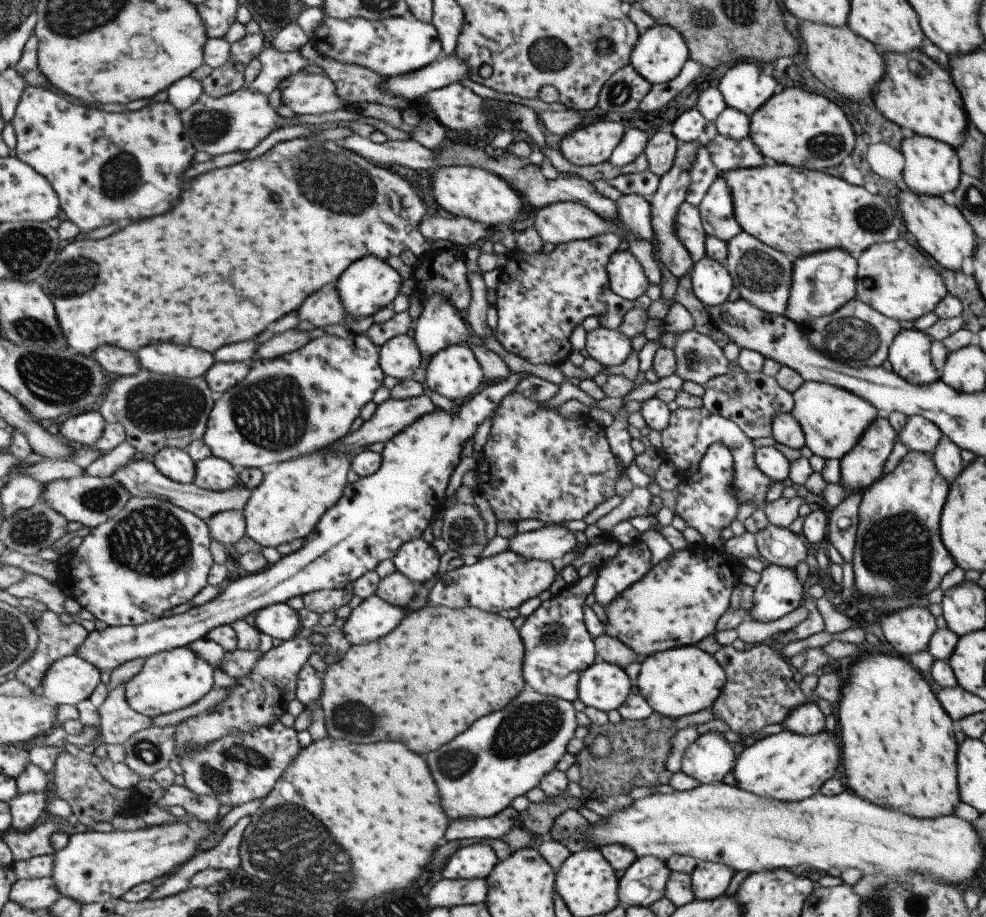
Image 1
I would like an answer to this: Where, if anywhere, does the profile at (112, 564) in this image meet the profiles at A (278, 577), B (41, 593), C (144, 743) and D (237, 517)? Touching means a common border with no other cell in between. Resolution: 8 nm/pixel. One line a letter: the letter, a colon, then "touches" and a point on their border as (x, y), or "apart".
A: touches (134, 624)
B: touches (62, 589)
C: apart
D: touches (209, 529)

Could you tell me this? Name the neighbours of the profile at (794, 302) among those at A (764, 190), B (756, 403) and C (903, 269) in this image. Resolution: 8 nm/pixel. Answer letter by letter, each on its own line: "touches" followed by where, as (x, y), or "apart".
A: touches (824, 249)
B: apart
C: touches (855, 276)

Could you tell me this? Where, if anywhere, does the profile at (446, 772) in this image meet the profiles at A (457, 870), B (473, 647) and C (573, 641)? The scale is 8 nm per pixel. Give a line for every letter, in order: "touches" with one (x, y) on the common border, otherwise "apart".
A: apart
B: touches (477, 721)
C: touches (542, 694)

